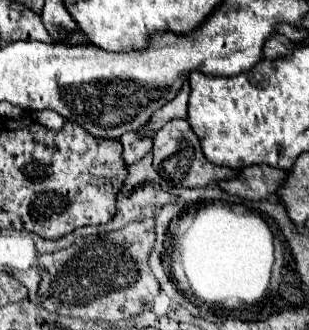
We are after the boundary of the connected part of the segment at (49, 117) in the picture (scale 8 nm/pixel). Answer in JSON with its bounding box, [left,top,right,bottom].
[35,109,63,129]

